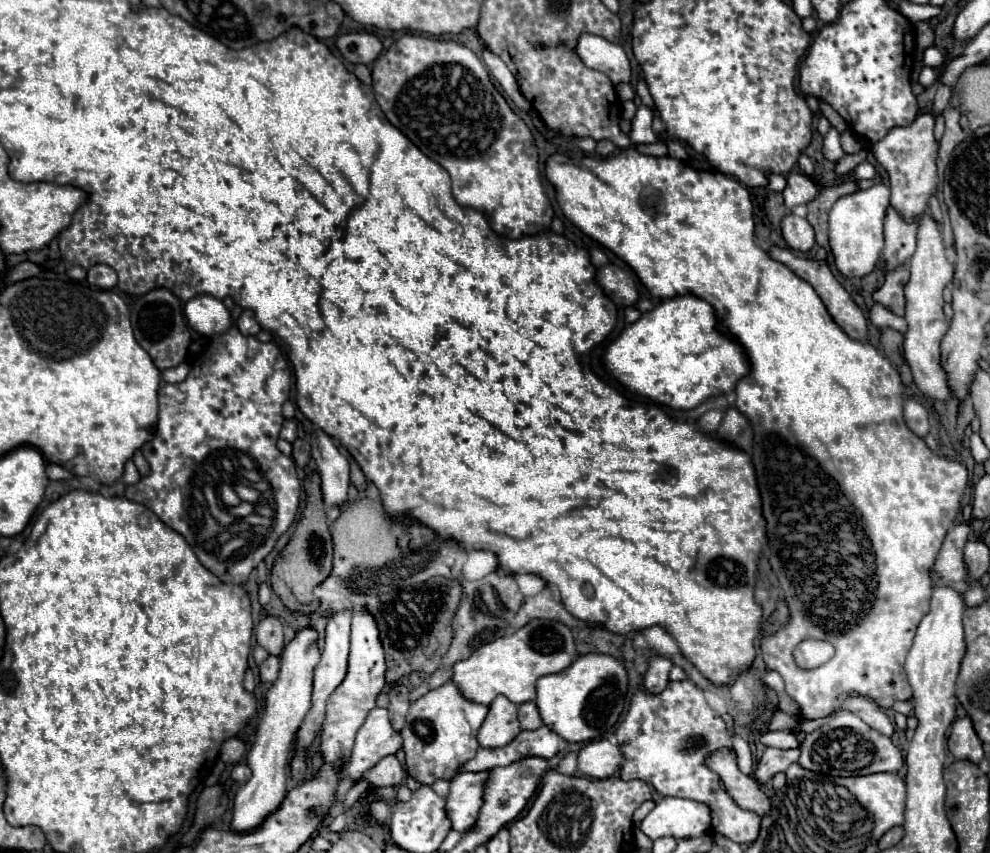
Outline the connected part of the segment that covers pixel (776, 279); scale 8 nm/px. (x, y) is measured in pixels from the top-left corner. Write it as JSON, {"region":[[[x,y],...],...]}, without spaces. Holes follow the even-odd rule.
{"region":[[[634,147],[622,149],[620,153],[606,157],[606,159],[572,159],[568,155],[556,153],[546,161],[546,177],[556,187],[556,199],[566,215],[582,233],[610,249],[614,255],[618,255],[622,261],[626,261],[642,285],[648,289],[650,295],[660,299],[670,299],[676,295],[694,295],[704,301],[708,301],[714,307],[716,319],[718,319],[718,331],[732,337],[740,347],[744,349],[748,357],[750,371],[746,377],[742,377],[736,383],[736,403],[734,407],[752,423],[754,431],[754,455],[752,463],[756,469],[758,489],[762,497],[762,513],[766,519],[766,535],[768,535],[768,551],[770,551],[770,565],[776,573],[778,581],[782,583],[782,591],[786,597],[786,603],[792,611],[790,623],[776,631],[774,635],[766,635],[760,639],[762,659],[766,663],[766,669],[778,671],[786,683],[786,693],[798,703],[800,707],[800,719],[820,719],[834,713],[834,701],[844,693],[856,693],[862,697],[874,699],[880,707],[888,709],[896,699],[906,701],[912,697],[906,673],[904,673],[904,659],[906,653],[912,647],[912,637],[916,635],[916,629],[922,621],[922,617],[930,611],[930,595],[932,595],[932,579],[930,579],[930,567],[934,565],[934,559],[938,555],[938,549],[948,533],[948,529],[954,525],[956,515],[960,511],[962,493],[966,489],[968,471],[962,463],[944,459],[928,449],[924,439],[916,437],[902,419],[902,381],[898,371],[892,367],[892,363],[880,355],[870,343],[854,341],[850,339],[828,315],[822,299],[816,295],[816,291],[800,277],[796,277],[786,265],[774,261],[768,257],[766,251],[762,251],[754,243],[754,219],[752,219],[752,201],[748,195],[748,189],[738,183],[736,179],[720,173],[720,171],[700,171],[690,167],[686,161],[672,159],[672,157],[650,157],[638,153]],[[804,639],[822,639],[834,645],[836,655],[818,669],[812,671],[800,671],[794,663],[792,651],[794,647]]]}

